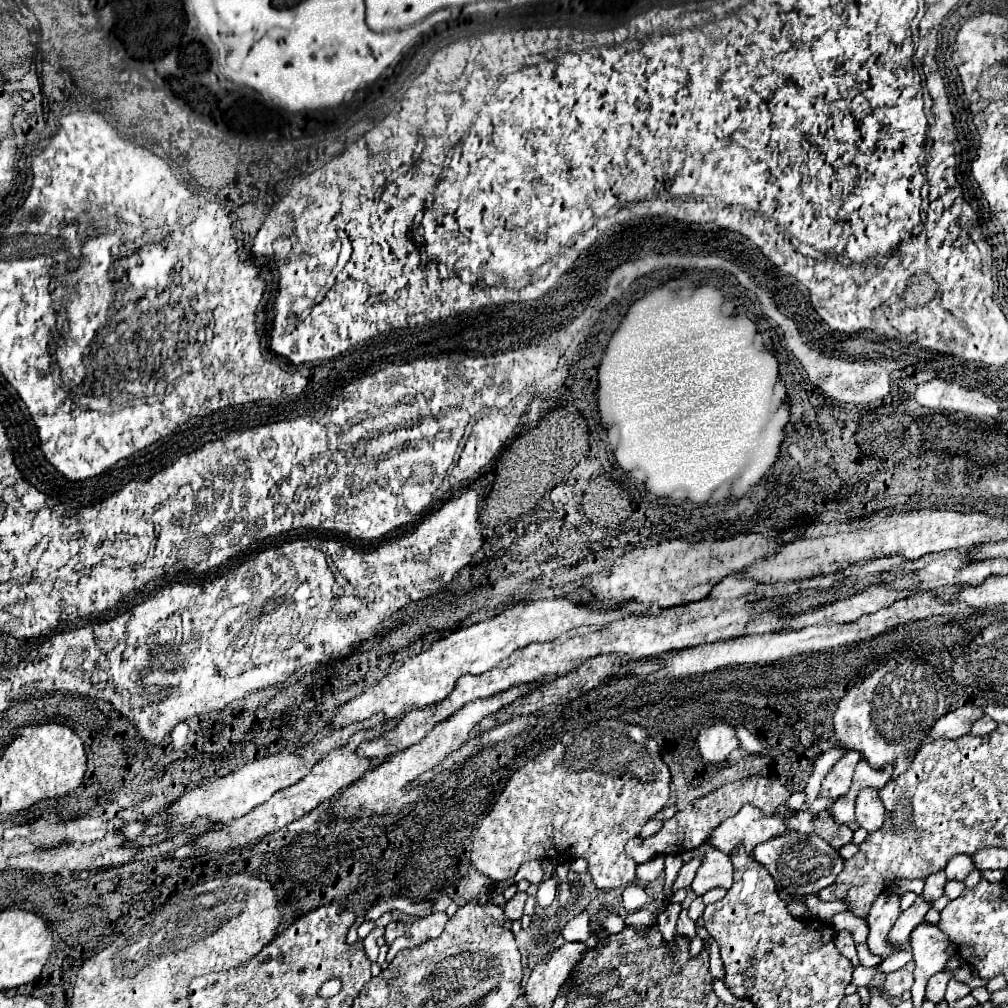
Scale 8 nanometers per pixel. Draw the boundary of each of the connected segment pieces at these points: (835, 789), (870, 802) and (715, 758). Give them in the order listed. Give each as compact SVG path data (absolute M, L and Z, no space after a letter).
M848 750L848 752L832 766L832 770L826 774L826 778L822 780L820 798L838 800L840 796L844 796L844 794L850 790L852 774L854 774L854 770L856 770L858 760L860 760L860 752Z
M864 788L856 798L856 822L866 832L882 828L884 804L878 796L878 788Z
M714 724L702 728L698 734L698 748L706 762L722 762L738 748L736 730L728 724Z

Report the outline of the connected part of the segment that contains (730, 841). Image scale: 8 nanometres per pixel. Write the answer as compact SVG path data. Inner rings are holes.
M746 804L736 816L724 820L718 828L714 828L708 840L716 850L724 854L730 854L732 848L738 846L738 842L748 854L752 854L756 844L784 834L784 822L784 816L766 816L756 806Z

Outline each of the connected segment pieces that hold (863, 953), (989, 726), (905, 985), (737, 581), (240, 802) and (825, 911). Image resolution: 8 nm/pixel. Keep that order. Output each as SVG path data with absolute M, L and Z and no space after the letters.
M858 944L856 948L858 948L858 958L860 958L860 964L862 964L862 966L874 968L874 966L878 966L878 964L882 962L882 958L880 958L880 956L874 956L874 954L868 950L866 944Z
M982 716L980 720L976 720L976 722L972 724L970 734L972 734L972 736L986 736L986 734L994 732L994 730L996 730L996 726L998 726L998 724L996 724L990 716Z
M908 962L904 968L888 974L886 984L884 984L884 992L888 996L902 996L902 992L912 988L912 982L914 982L912 972L914 972L914 962Z
M728 576L728 578L724 578L720 584L714 586L714 590L710 592L708 598L740 598L740 596L746 596L748 592L754 592L754 588L756 588L758 584L760 584L760 582L756 582L756 580Z
M374 716L366 722L354 722L346 728L340 728L340 730L334 730L328 738L320 740L318 744L308 744L304 746L304 750L298 750L298 752L281 752L274 755L268 755L262 760L254 760L250 764L246 764L244 768L240 768L238 772L232 772L224 778L214 778L214 780L208 780L204 782L202 786L198 786L196 790L184 794L180 800L176 800L170 808L168 808L168 814L170 814L170 820L168 820L168 826L166 826L166 832L160 834L160 838L168 838L172 836L174 832L182 830L182 828L188 828L196 818L210 818L220 830L224 826L228 826L232 820L244 816L246 812L250 812L252 808L256 808L258 804L266 802L274 792L278 792L280 788L288 788L292 784L296 784L298 780L302 780L310 770L312 766L322 760L330 750L334 748L340 748L348 742L348 738L352 734L356 734L358 730L364 730L364 728L374 728L376 724L382 722L382 716Z
M818 894L804 896L804 898L802 898L802 902L810 908L810 912L812 912L812 916L814 916L814 918L824 920L824 922L830 922L830 920L832 920L832 916L834 916L836 912L846 910L846 904L842 904L842 900L838 900L838 902L822 902Z

